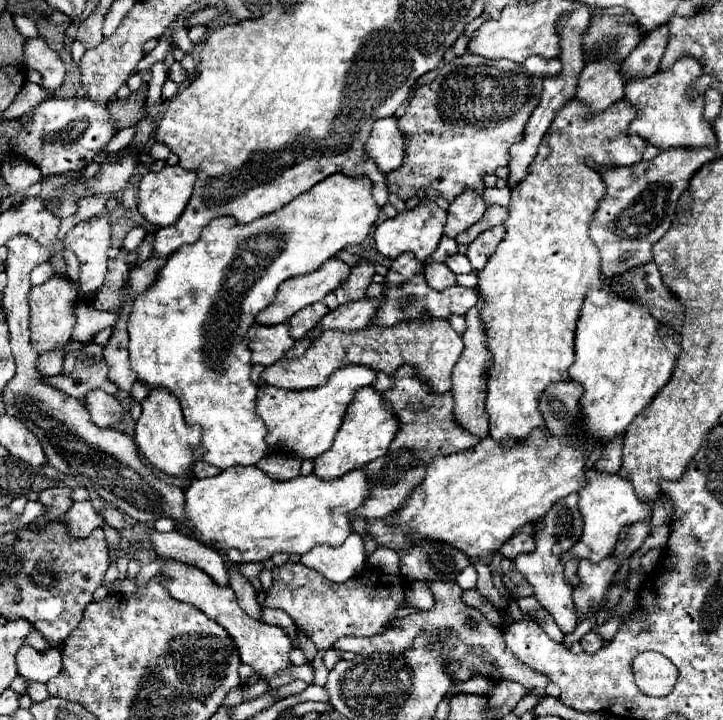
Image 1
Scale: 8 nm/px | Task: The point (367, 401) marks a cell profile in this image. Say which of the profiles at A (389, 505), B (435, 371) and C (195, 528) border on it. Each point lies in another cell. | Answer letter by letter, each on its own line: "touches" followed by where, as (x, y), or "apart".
A: touches (397, 432)
B: apart
C: touches (340, 475)

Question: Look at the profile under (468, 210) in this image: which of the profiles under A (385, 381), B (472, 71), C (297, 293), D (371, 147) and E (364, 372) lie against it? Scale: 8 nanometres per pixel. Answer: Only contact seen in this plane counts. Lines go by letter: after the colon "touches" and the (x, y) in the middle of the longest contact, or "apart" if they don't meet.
A: apart
B: touches (466, 192)
C: apart
D: apart
E: apart

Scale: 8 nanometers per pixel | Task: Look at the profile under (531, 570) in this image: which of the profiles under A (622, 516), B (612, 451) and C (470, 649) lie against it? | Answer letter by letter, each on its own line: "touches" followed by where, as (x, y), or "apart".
A: touches (582, 530)
B: apart
C: apart

